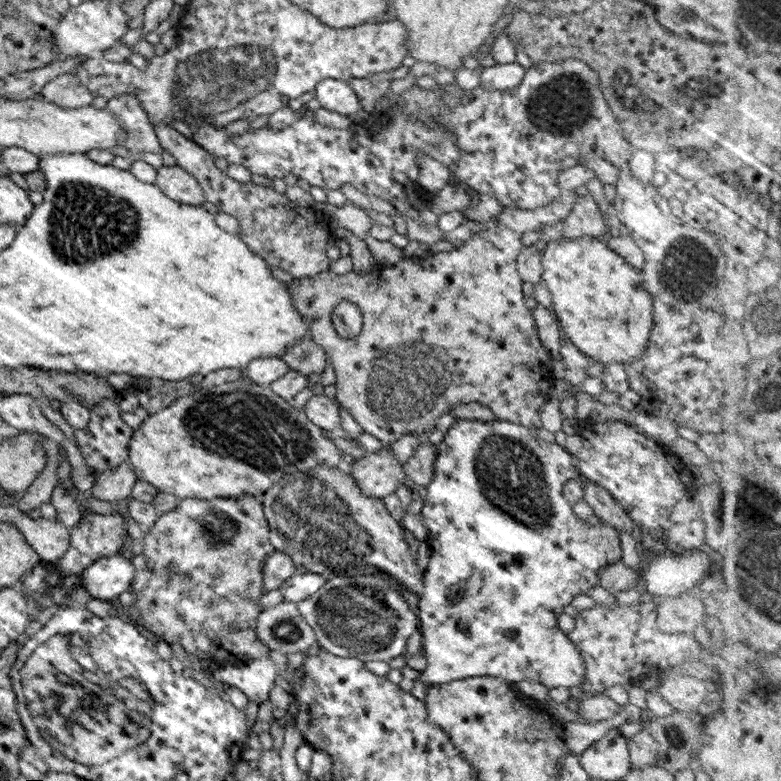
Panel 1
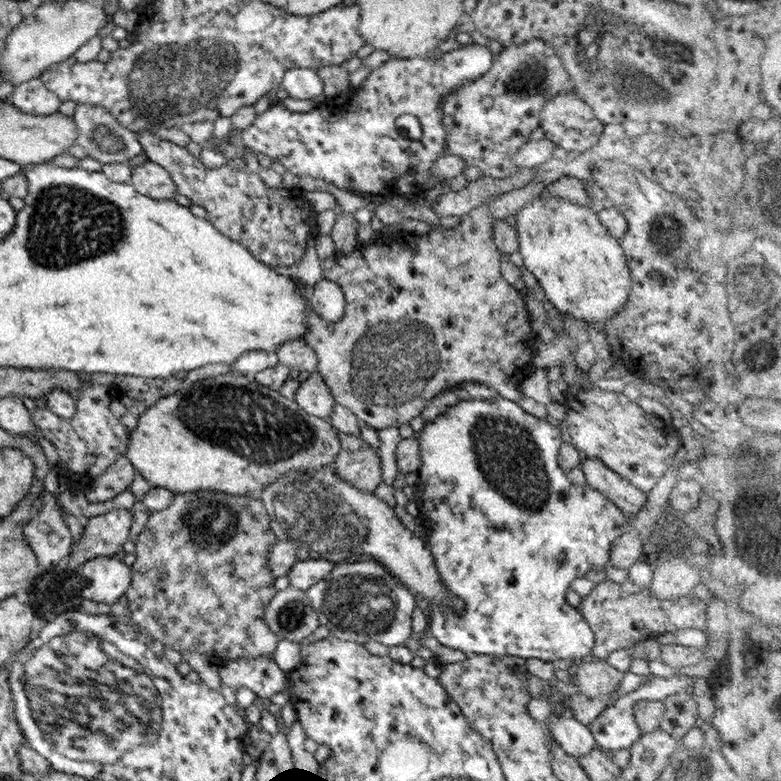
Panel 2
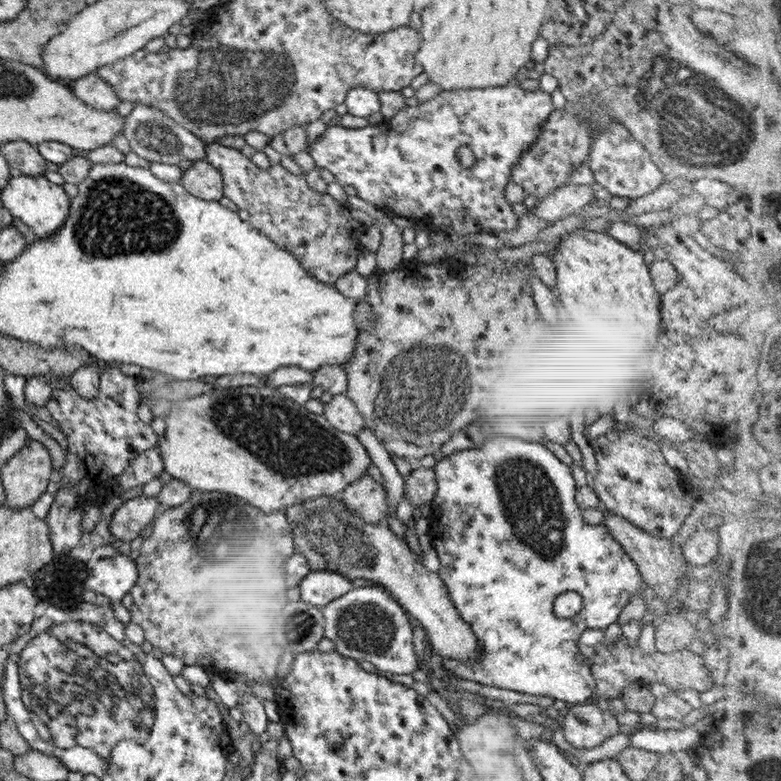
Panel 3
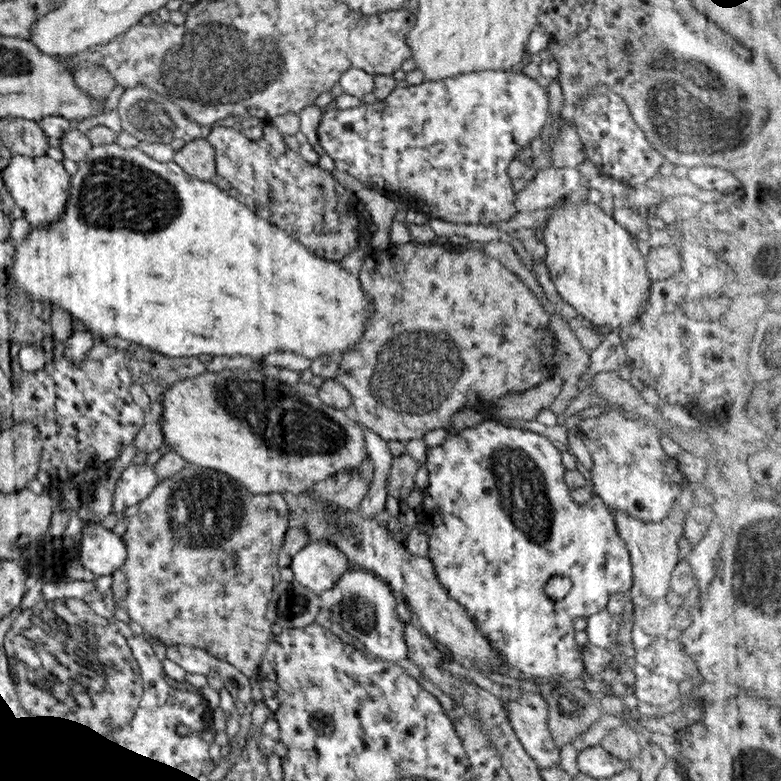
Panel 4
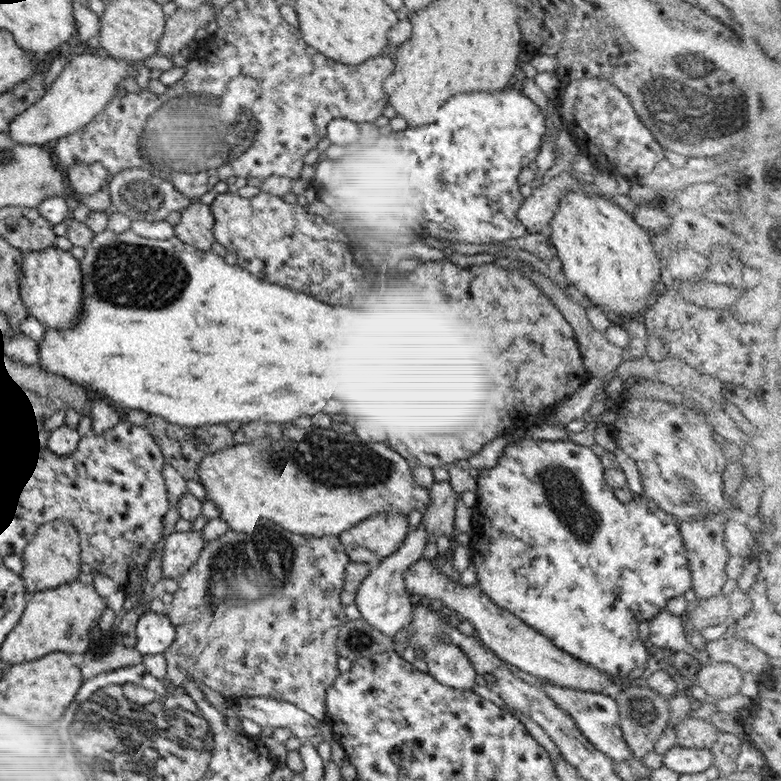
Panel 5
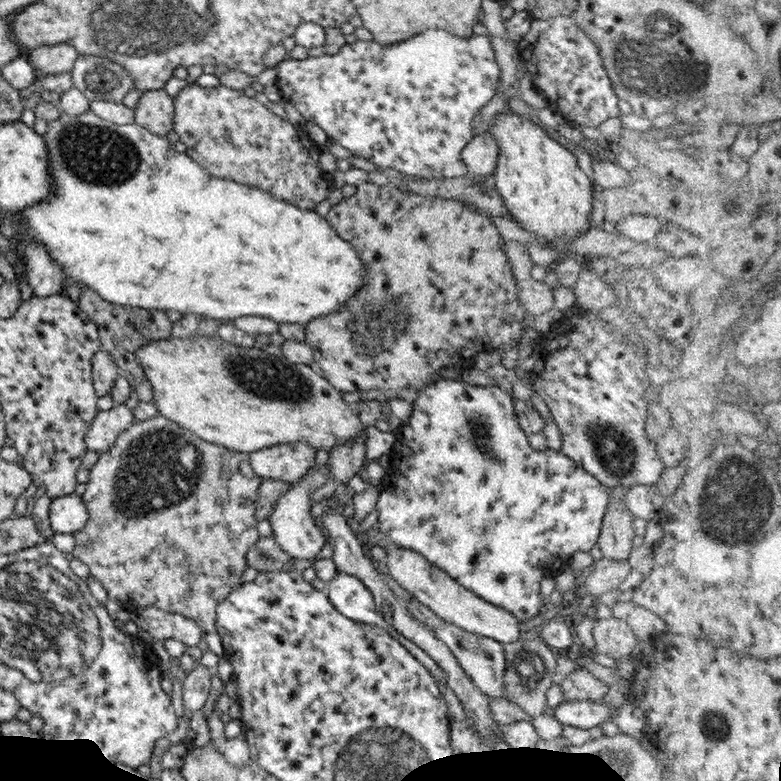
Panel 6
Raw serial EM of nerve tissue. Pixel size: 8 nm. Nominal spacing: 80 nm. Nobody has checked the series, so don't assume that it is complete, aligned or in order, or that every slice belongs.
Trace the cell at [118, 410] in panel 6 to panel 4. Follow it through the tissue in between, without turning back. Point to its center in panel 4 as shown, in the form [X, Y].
[134, 485]

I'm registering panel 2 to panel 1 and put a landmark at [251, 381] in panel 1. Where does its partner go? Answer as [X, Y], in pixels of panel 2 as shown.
[238, 373]

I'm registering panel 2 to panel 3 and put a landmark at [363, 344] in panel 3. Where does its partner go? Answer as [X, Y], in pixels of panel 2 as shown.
[329, 325]

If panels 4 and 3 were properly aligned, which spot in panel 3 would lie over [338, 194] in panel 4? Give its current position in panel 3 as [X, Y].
[344, 214]

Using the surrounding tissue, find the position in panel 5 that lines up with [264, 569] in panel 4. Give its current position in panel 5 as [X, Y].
[323, 609]

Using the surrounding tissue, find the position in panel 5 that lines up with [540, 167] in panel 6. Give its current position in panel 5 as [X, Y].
[591, 222]

